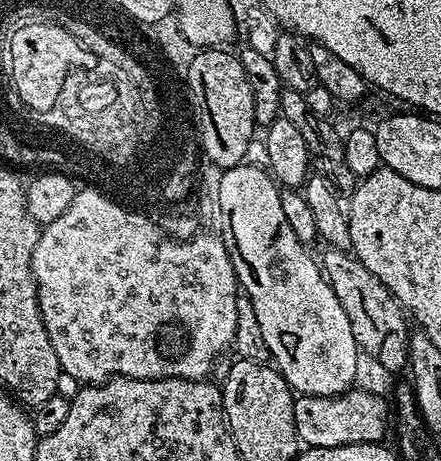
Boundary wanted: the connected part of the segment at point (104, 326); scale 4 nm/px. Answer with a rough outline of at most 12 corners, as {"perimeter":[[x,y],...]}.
{"perimeter":[[78,189],[31,256],[77,384],[210,377],[221,235]]}

